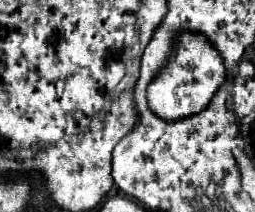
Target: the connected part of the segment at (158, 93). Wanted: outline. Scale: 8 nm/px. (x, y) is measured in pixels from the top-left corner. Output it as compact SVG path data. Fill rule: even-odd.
M182 33L176 53L168 59L166 67L162 67L160 75L148 85L148 105L150 109L166 119L166 121L178 121L184 117L190 117L194 113L200 113L206 109L218 87L226 79L226 69L222 67L222 57L214 53L210 43L206 43L200 35Z

